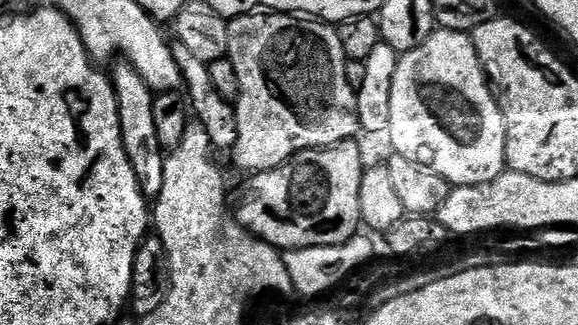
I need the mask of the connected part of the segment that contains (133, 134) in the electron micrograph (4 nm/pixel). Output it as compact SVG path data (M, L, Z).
M121 61L118 64L118 67L111 71L111 78L119 105L123 149L127 153L127 161L131 161L131 169L135 169L135 181L139 181L139 189L145 194L146 200L153 201L156 200L159 189L163 189L163 165L167 154L166 148L159 145L159 136L155 133L155 93L130 63Z

